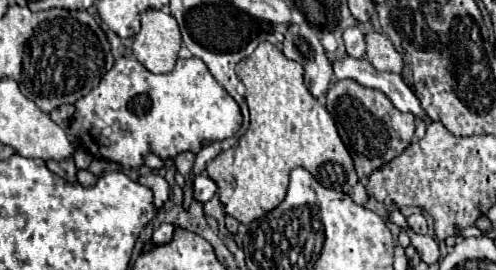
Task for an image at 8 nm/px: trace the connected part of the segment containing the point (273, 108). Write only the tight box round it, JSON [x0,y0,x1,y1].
[206,41,368,225]

